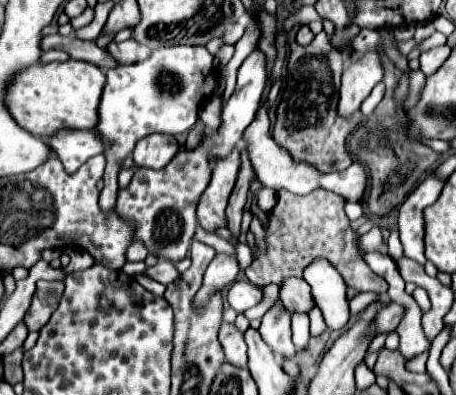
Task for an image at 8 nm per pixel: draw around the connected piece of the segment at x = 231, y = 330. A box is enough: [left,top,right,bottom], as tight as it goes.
[220,324,246,366]

